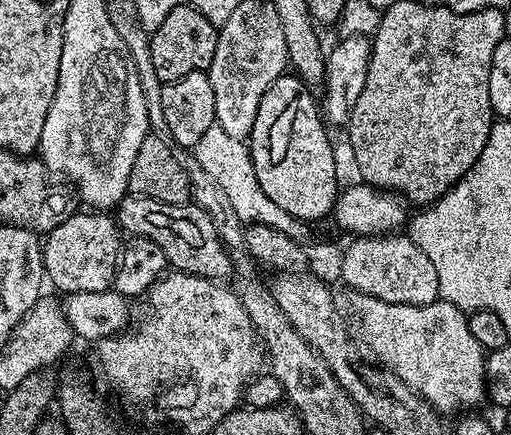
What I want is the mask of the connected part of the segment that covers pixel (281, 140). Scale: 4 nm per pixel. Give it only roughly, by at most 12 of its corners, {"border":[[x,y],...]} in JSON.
{"border":[[298,75],[261,95],[249,146],[261,191],[297,220],[341,184],[320,102]]}

